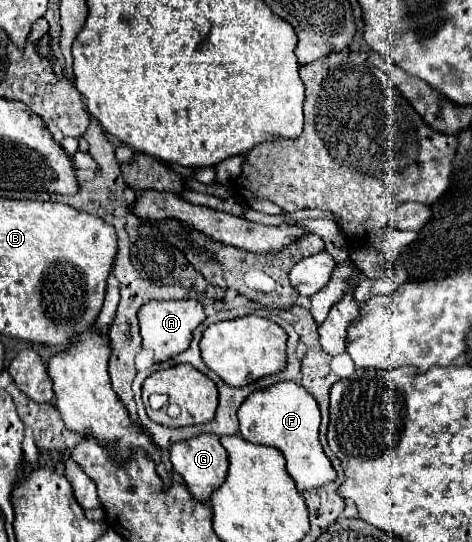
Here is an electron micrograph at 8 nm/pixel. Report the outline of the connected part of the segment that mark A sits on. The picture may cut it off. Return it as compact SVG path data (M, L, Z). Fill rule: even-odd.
M152 300L138 310L142 346L154 352L154 360L162 362L190 346L192 330L204 320L204 306L198 300Z

